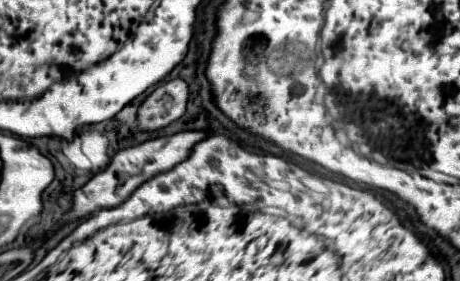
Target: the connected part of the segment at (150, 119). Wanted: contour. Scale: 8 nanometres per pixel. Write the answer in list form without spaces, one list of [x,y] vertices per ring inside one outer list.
[[[173,79],[159,85],[139,105],[137,127],[141,131],[157,131],[171,125],[185,113],[187,95],[187,83],[181,79]]]

